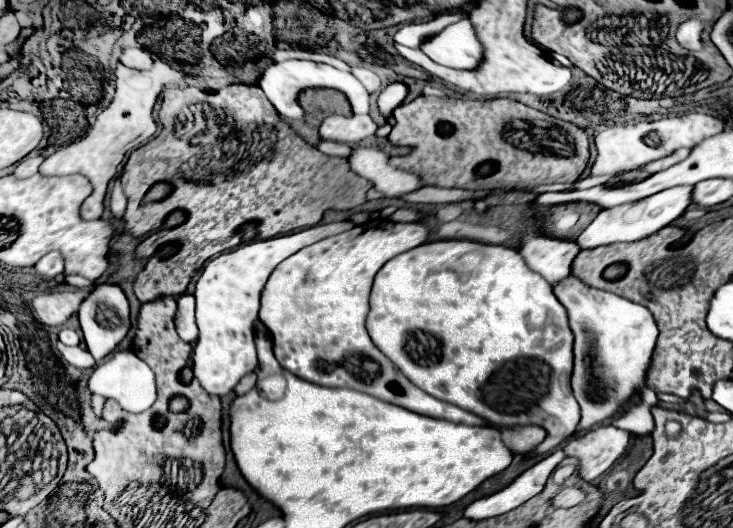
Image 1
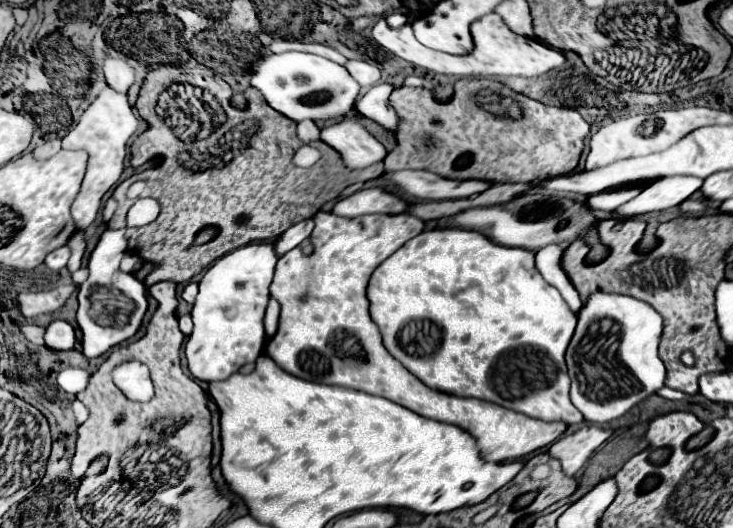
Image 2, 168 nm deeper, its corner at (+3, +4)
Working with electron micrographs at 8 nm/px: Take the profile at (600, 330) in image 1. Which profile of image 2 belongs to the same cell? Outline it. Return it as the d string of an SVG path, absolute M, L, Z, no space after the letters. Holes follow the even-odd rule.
M596 292L578 312L578 326L566 350L572 380L570 400L588 422L606 424L664 386L666 366L658 356L662 318L642 300Z

